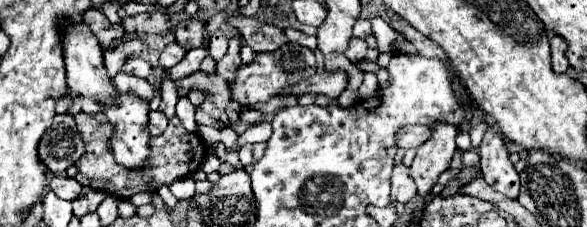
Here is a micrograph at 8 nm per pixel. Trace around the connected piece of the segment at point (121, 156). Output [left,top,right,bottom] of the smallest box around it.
[66,94,150,168]

